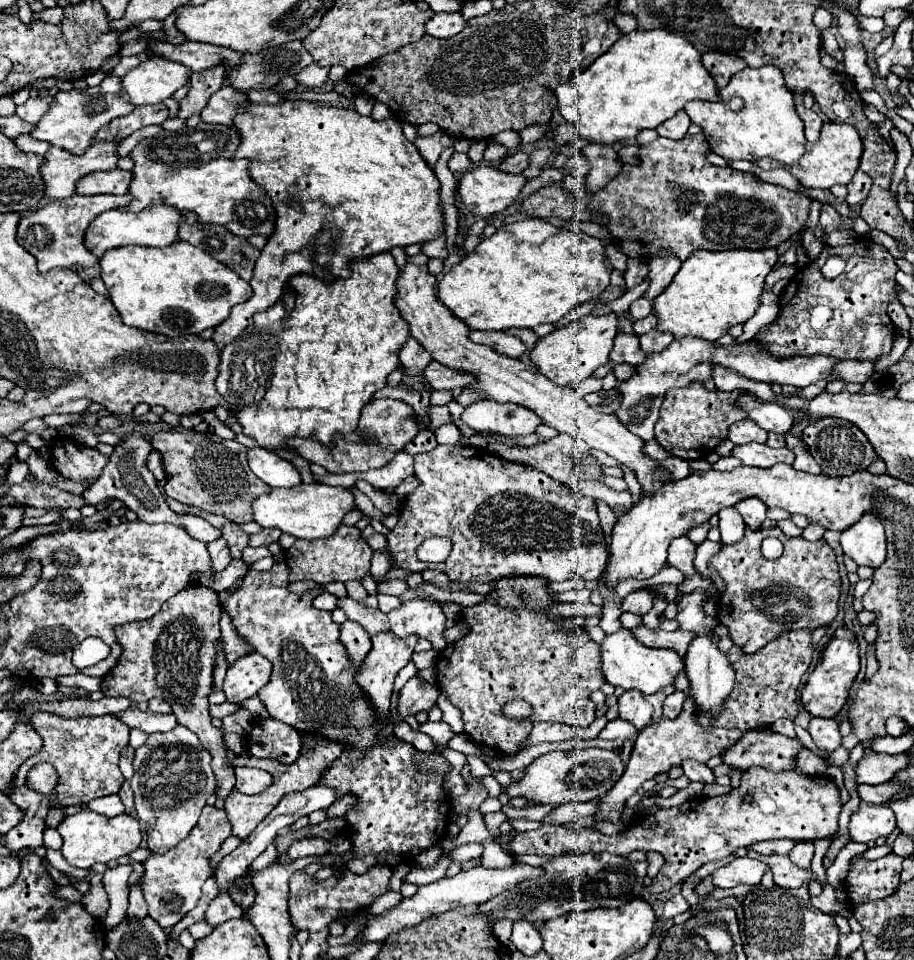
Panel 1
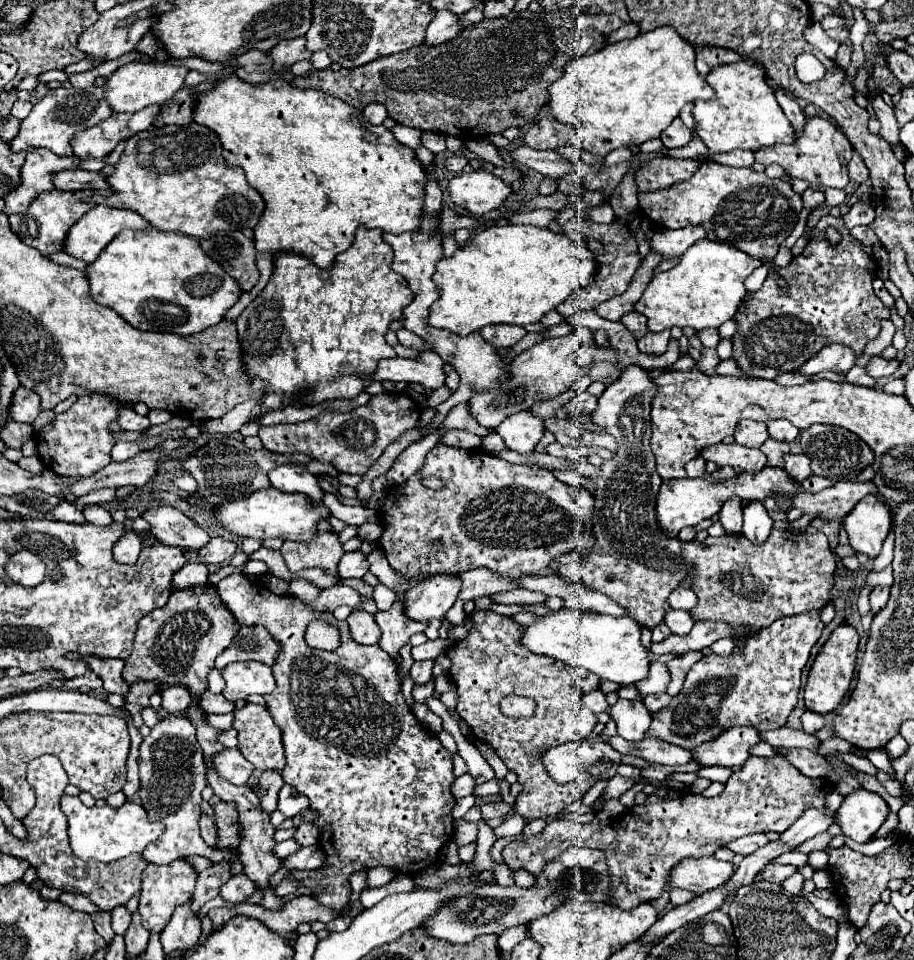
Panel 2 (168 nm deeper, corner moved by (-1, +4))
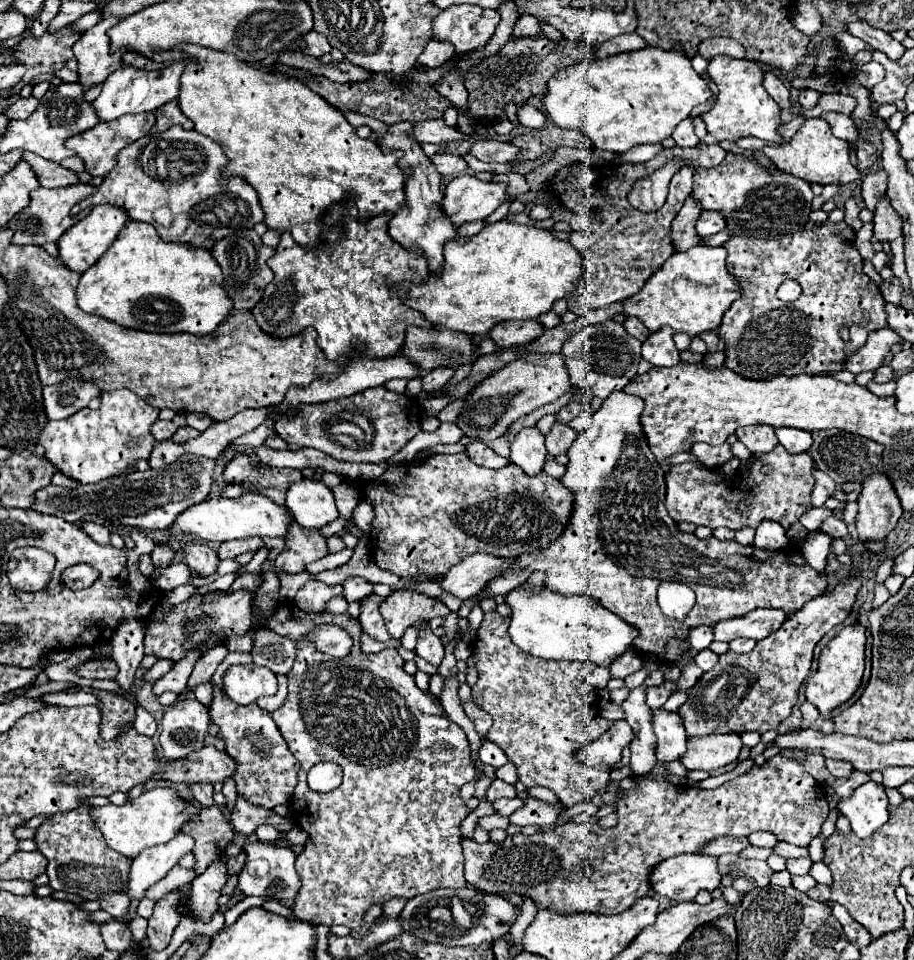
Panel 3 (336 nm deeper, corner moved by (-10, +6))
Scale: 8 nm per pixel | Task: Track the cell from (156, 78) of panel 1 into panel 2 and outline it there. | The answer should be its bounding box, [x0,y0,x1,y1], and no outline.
[105,62,189,112]

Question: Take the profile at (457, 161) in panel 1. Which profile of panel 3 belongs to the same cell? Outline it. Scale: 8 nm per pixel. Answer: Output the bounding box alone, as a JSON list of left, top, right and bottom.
[430,152,468,174]

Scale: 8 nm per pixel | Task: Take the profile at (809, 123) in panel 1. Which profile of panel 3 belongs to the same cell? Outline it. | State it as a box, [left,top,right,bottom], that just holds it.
[762,70,792,110]

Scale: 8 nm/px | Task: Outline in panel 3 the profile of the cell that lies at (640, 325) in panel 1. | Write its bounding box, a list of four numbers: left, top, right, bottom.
[624,318,650,342]

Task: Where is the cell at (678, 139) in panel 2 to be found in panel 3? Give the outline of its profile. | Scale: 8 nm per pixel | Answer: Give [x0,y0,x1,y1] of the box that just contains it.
[672,118,700,146]

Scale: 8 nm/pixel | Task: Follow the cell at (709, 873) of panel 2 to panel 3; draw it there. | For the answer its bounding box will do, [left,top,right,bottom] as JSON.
[650,854,720,902]

